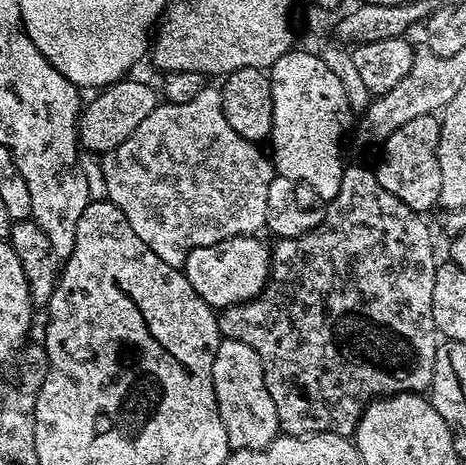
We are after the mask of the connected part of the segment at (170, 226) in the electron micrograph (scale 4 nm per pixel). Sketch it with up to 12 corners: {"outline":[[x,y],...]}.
{"outline":[[220,91],[100,157],[131,230],[184,269],[265,228],[275,169]]}

